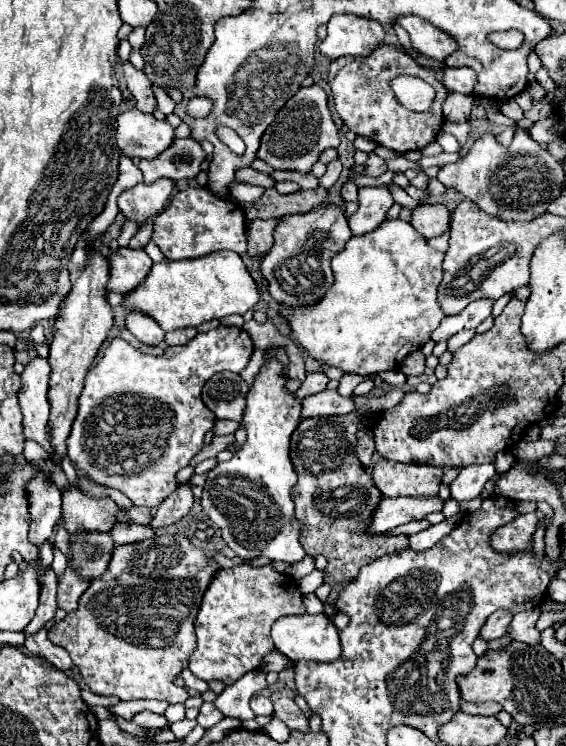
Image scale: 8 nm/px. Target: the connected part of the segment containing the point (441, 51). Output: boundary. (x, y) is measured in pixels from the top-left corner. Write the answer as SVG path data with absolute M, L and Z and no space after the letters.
M400 16L398 24L410 34L412 46L420 54L424 54L428 58L444 60L448 54L452 54L458 48L458 44L448 34L444 34L438 28L434 28L424 18L418 18L418 16Z

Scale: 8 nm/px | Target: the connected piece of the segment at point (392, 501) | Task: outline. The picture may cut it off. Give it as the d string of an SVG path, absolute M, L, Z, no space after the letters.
M400 496L384 498L372 518L372 534L388 532L412 520L426 518L430 512L442 512L444 500L436 496Z

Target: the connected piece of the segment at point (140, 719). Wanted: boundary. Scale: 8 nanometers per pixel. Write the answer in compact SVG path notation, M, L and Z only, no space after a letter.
M142 710L138 712L134 718L132 718L134 724L142 726L142 728L162 728L166 726L166 718L162 714L154 714L154 712L148 712L148 710Z

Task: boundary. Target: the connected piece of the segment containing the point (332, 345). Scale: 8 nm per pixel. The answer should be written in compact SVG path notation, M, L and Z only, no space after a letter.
M400 218L384 220L380 228L366 236L352 236L344 250L332 258L334 286L320 304L308 308L282 308L280 312L290 322L294 342L320 364L362 376L396 370L410 352L422 348L430 340L430 332L436 330L444 318L436 300L436 290L442 282L442 260L444 252L434 250L428 238L420 236L410 222Z

